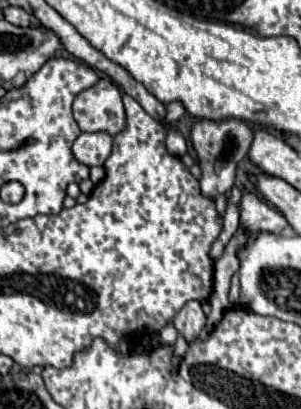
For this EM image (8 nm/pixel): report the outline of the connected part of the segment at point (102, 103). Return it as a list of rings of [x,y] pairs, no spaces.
[[[101,78],[75,98],[73,116],[83,132],[107,132],[115,136],[125,128],[125,108],[119,86],[109,78]]]

